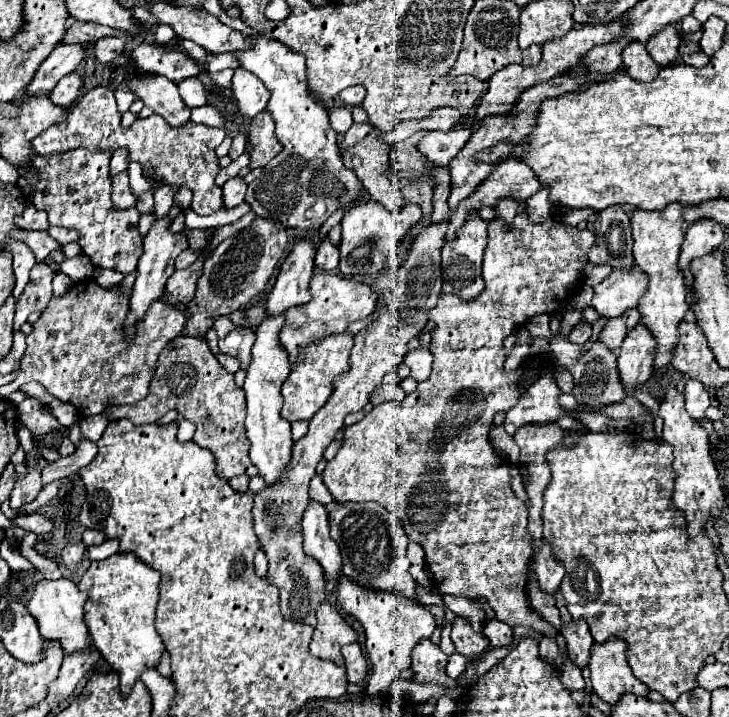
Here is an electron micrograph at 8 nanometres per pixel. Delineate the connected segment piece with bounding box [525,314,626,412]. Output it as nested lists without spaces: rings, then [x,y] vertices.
[[[542,314],[533,317],[528,323],[525,324],[525,328],[530,332],[532,337],[544,337],[550,341],[550,358],[556,366],[564,366],[572,372],[574,376],[574,398],[578,402],[578,410],[600,410],[608,404],[616,404],[620,400],[626,398],[626,390],[620,382],[620,376],[618,376],[618,370],[616,370],[616,354],[612,354],[612,350],[608,350],[606,346],[600,346],[598,342],[592,344],[592,348],[582,356],[580,354],[580,348],[578,344],[572,344],[568,342],[566,336],[558,334],[553,336],[549,327],[550,316],[548,314]]]

